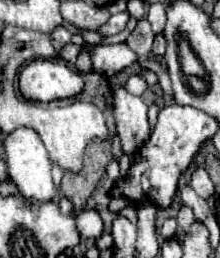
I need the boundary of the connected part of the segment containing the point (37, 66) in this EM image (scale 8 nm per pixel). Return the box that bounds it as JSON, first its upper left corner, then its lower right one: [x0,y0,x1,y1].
[19,60,83,102]

